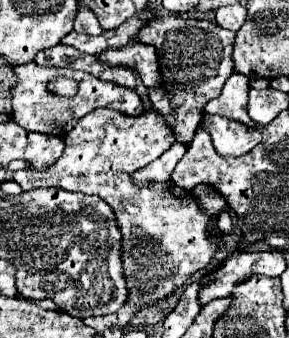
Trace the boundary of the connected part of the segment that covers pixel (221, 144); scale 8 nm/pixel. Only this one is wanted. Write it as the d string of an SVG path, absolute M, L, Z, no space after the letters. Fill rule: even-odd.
M205 115L203 127L211 133L217 153L227 155L227 157L245 155L261 141L261 133L257 129L245 127L237 121L225 119L225 117L207 117Z

